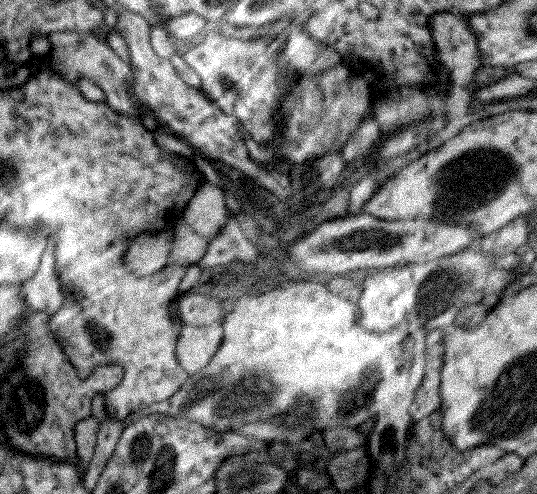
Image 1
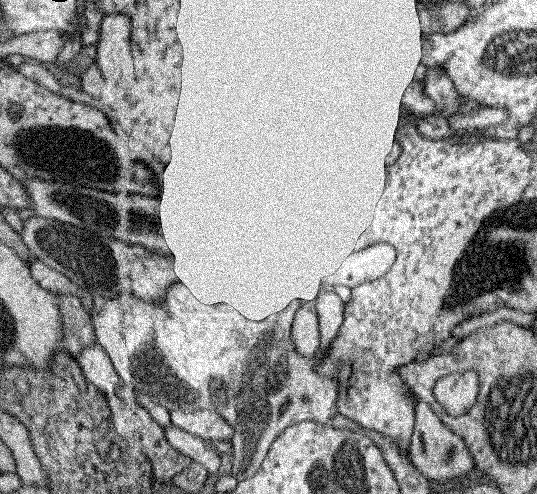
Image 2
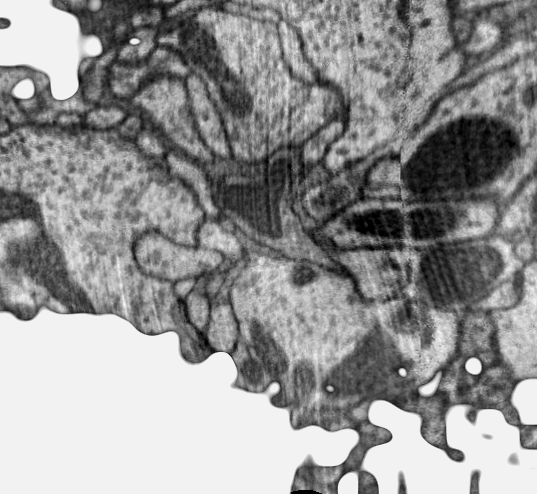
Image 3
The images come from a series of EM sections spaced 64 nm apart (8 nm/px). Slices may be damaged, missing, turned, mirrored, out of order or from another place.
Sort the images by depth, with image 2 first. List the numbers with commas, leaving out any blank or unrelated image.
2, 3, 1

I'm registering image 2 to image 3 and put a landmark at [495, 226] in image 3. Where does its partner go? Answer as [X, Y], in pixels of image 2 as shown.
[43, 209]

